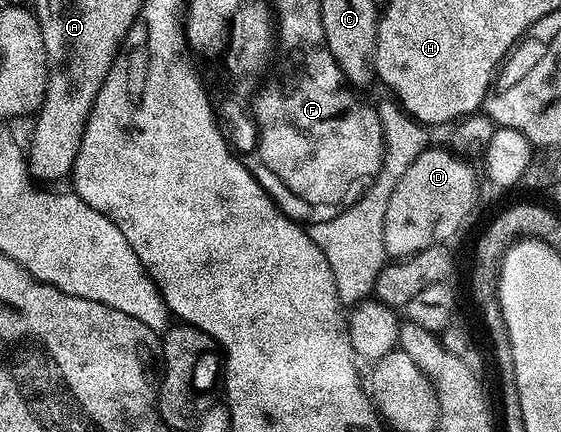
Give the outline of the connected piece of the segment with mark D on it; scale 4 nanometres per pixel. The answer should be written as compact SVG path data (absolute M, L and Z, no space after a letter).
M430 145L408 165L392 193L384 218L387 256L415 255L457 233L458 226L474 207L474 171L466 163L469 162L453 150Z

